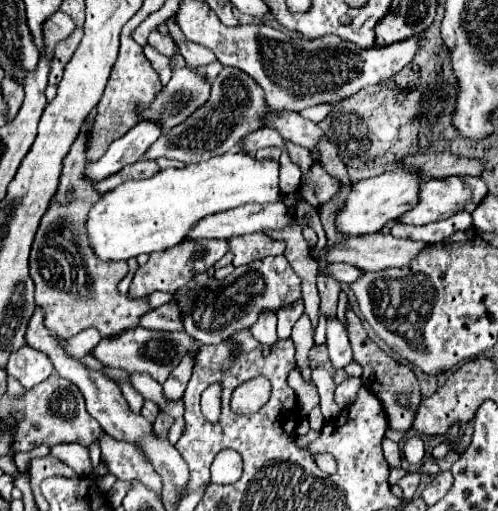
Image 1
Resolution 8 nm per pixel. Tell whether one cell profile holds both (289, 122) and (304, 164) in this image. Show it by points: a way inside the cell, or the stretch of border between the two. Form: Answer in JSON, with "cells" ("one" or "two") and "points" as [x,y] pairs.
{"cells":"two","points":[[286,142],[290,142],[291,144],[296,144],[302,146],[303,148],[306,148],[311,153],[311,156],[313,157],[314,161]]}

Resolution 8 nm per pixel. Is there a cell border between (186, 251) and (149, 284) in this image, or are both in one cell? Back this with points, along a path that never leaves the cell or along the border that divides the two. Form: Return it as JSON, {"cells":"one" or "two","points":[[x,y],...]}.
{"cells":"one","points":[[169,267]]}

